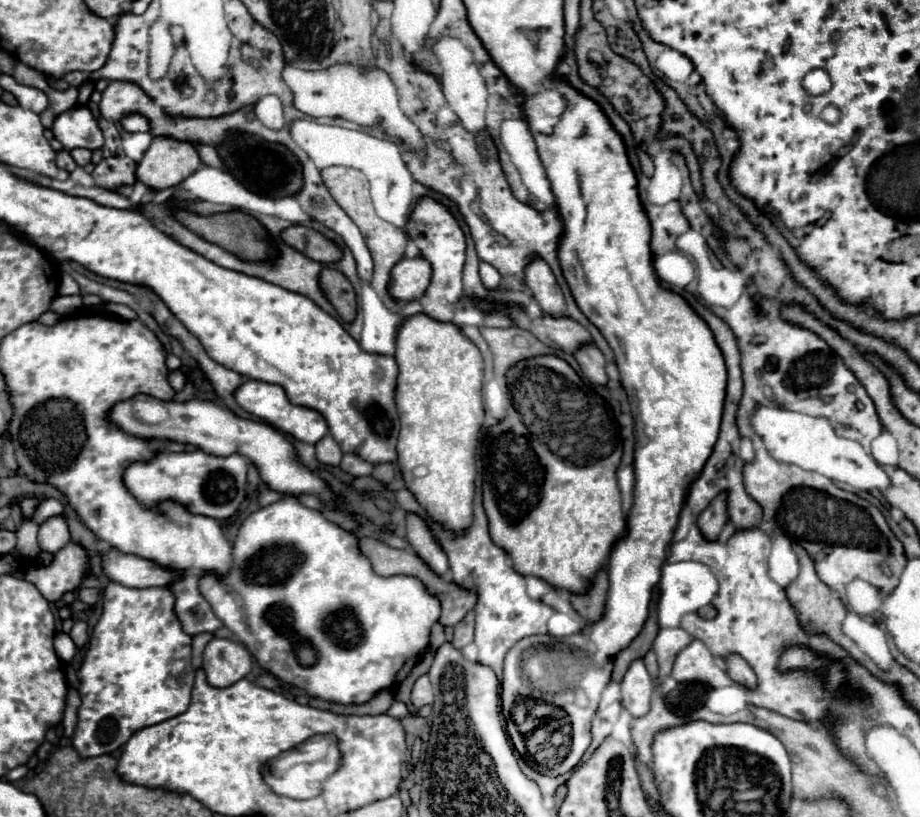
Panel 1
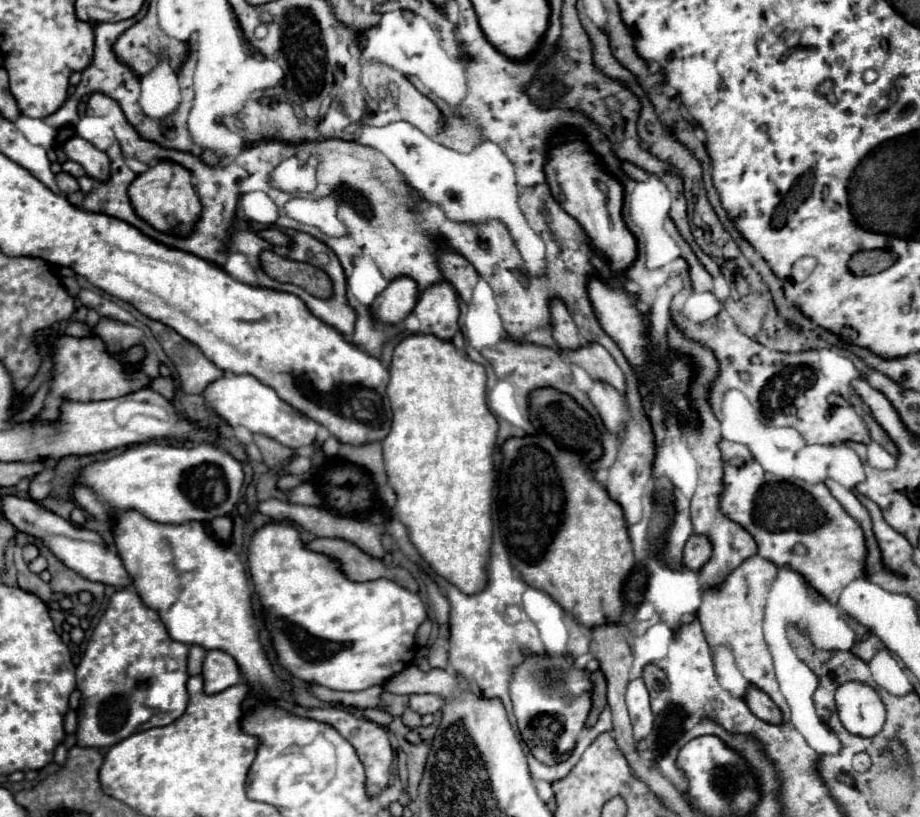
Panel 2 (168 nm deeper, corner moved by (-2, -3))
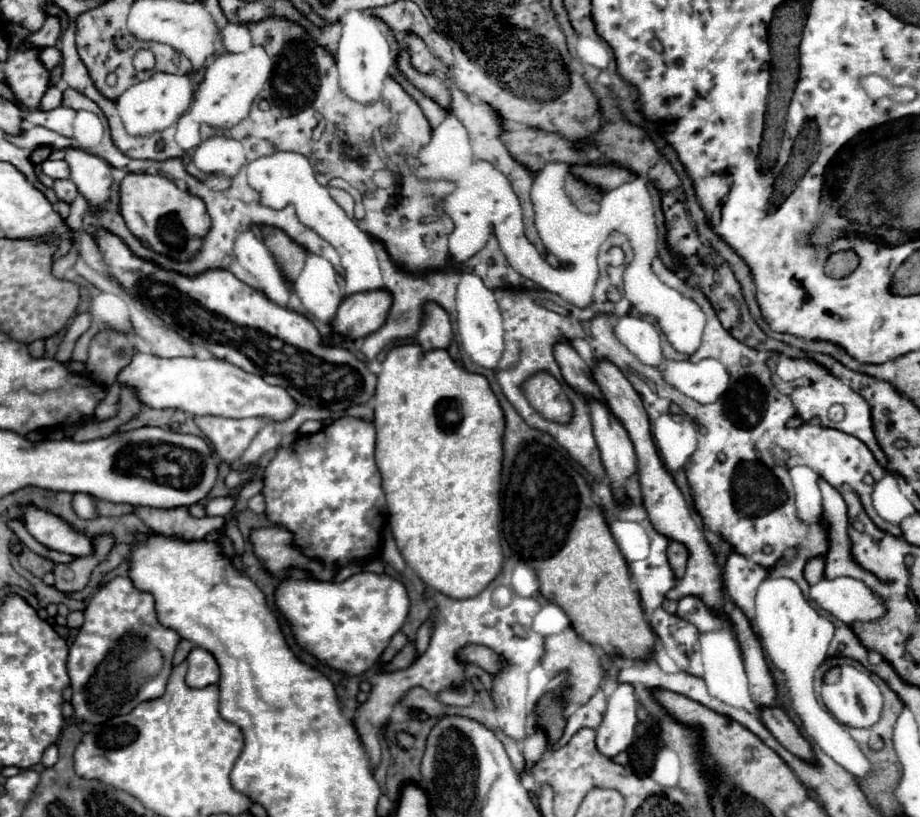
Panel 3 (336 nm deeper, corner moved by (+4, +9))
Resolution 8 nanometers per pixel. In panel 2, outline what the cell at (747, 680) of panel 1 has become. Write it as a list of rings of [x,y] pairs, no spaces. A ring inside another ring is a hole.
[[[752,687],[752,691],[748,691],[748,695],[744,697],[748,707],[752,709],[752,713],[756,717],[760,717],[762,721],[768,723],[780,723],[782,721],[782,713],[780,709],[774,705],[774,701],[768,697],[768,693],[764,693],[758,687]]]

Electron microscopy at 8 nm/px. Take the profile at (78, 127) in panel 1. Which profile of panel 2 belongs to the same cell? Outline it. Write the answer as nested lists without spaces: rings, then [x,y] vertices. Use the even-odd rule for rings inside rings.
[[[74,135],[62,145],[62,149],[68,155],[68,159],[78,161],[92,179],[96,179],[96,181],[106,181],[108,179],[110,159],[104,151],[94,147],[90,141]]]

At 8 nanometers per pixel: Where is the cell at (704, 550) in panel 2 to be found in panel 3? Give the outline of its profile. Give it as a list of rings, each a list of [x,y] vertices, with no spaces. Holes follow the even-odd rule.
[[[672,541],[672,543],[668,545],[668,551],[666,551],[666,553],[668,553],[668,563],[670,563],[670,567],[672,567],[676,579],[682,579],[682,575],[684,575],[684,571],[686,571],[686,561],[688,561],[688,551],[686,551],[686,547],[684,547],[682,543]]]

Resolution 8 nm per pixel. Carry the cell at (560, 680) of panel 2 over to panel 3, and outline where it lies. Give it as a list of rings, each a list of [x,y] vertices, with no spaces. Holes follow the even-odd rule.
[[[534,727],[522,743],[522,755],[526,759],[526,771],[530,771],[534,767],[534,763],[538,763],[538,759],[542,757],[544,751],[546,751],[546,735],[538,727]]]

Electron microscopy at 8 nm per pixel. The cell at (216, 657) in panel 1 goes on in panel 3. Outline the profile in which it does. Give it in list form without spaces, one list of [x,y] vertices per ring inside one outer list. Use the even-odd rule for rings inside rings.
[[[194,647],[188,655],[188,673],[186,673],[186,685],[200,689],[208,685],[216,685],[220,679],[220,669],[212,653],[206,649]]]

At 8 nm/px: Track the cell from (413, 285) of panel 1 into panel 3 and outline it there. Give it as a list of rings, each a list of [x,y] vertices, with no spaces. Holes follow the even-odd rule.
[[[388,291],[356,293],[346,297],[334,315],[334,337],[344,341],[356,341],[378,331],[392,307],[392,295]]]

